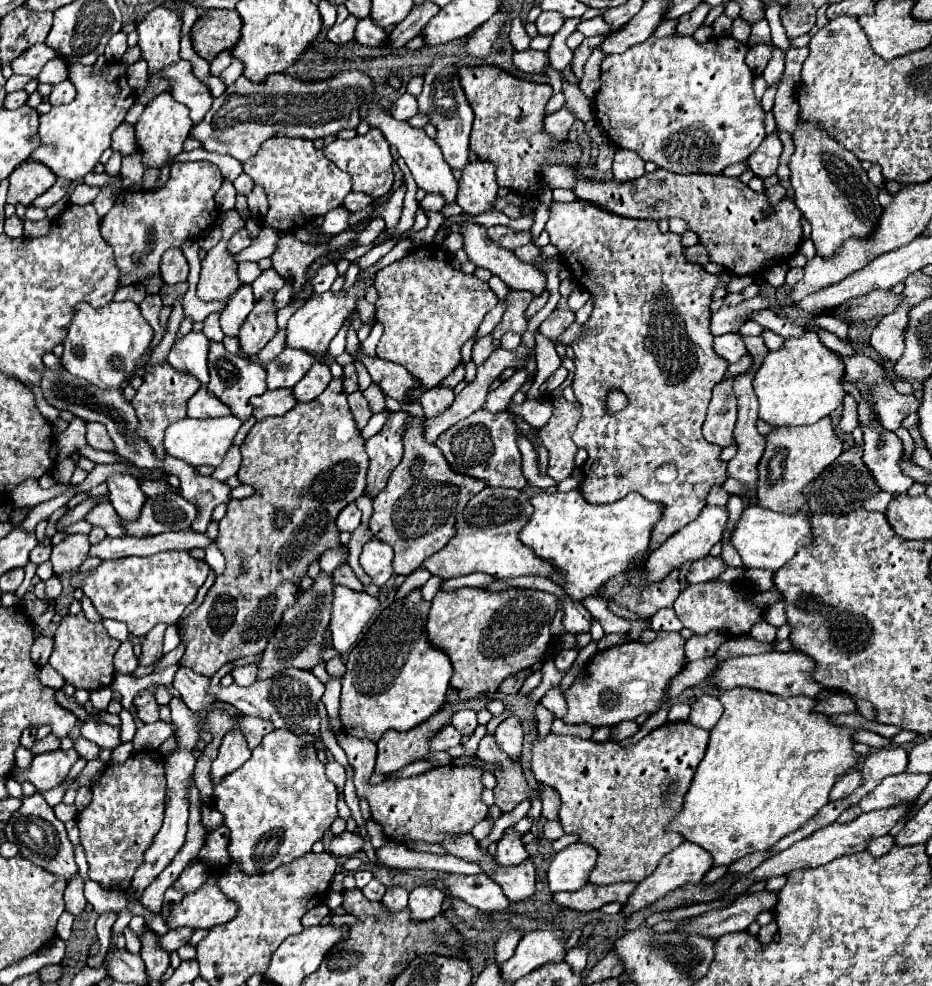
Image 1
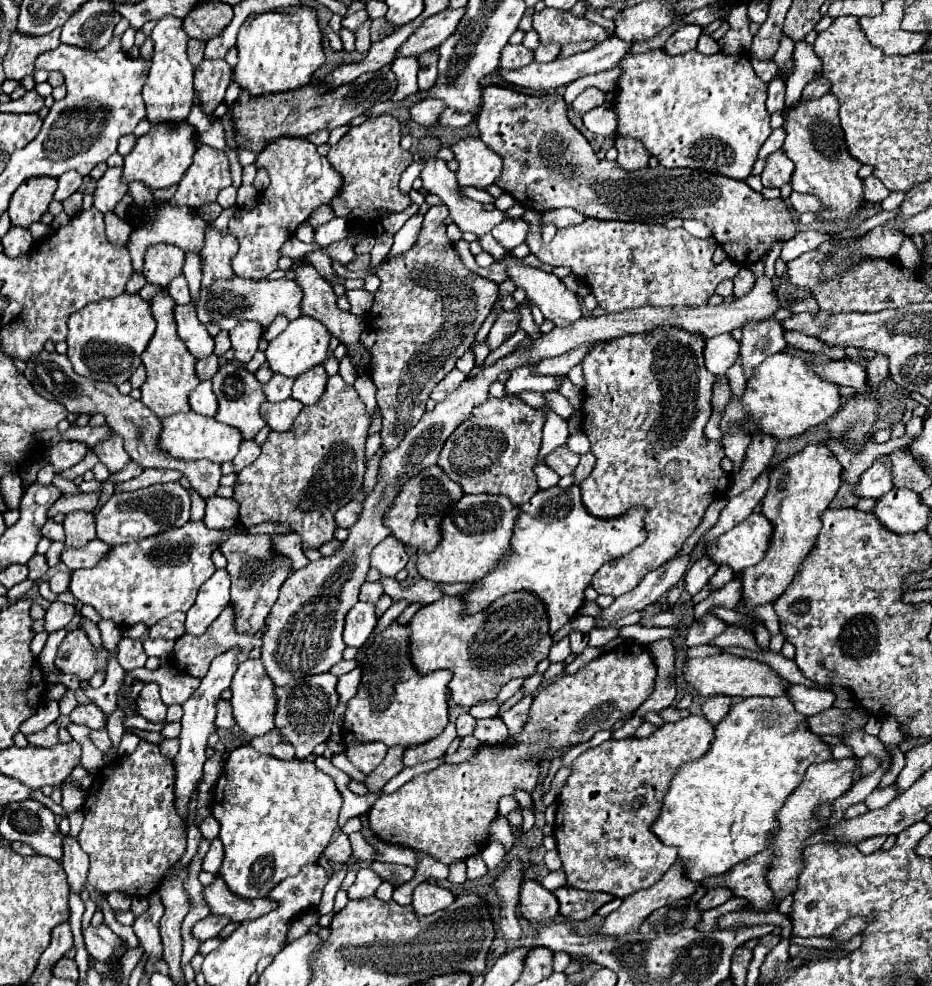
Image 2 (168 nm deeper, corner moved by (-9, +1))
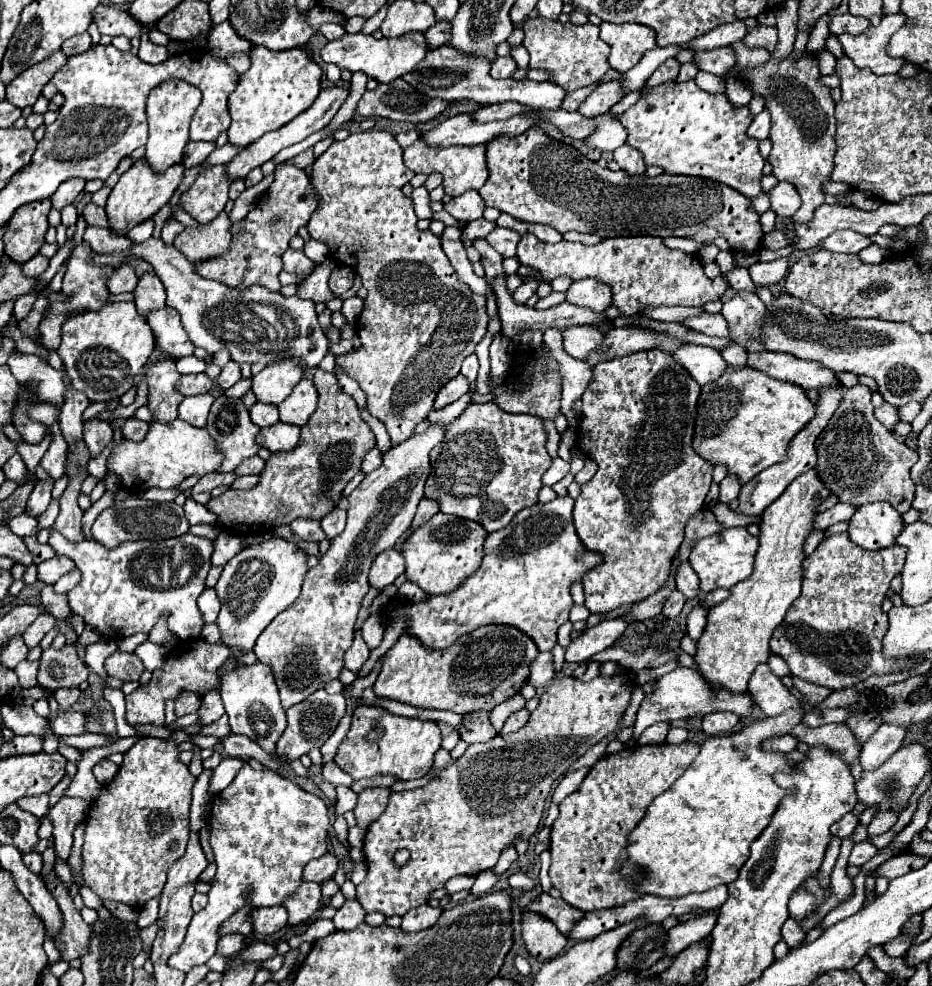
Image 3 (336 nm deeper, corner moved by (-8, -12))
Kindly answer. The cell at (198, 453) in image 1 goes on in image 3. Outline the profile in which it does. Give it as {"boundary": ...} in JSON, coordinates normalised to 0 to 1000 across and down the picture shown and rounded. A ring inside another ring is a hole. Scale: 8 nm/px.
{"boundary":[[[187,426],[182,430],[163,428],[157,444],[152,448],[133,446],[122,454],[116,465],[116,475],[131,485],[131,495],[150,501],[144,497],[157,495],[189,495],[202,483],[219,483],[223,477],[234,477],[240,467],[240,460],[234,456],[232,448],[225,444],[221,434],[210,434],[197,426]],[[139,487],[144,491],[139,491]]]}

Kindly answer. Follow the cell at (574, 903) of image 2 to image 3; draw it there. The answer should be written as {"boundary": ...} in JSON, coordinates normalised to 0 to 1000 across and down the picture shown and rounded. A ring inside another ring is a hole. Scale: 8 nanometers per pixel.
{"boundary":[[[586,905],[577,913],[573,913],[564,923],[573,923],[590,931],[605,949],[609,949],[609,943],[614,943],[618,935],[627,931],[627,923],[618,923],[616,919],[609,919],[603,911],[594,911]]]}

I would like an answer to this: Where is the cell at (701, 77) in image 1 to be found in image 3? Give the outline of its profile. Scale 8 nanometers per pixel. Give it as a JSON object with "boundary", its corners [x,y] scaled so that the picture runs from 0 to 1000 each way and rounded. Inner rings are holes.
{"boundary":[[[717,81],[708,87],[691,87],[685,103],[667,116],[665,124],[674,132],[672,146],[687,152],[691,156],[691,164],[695,168],[708,168],[708,170],[712,170],[715,176],[762,181],[762,183],[775,185],[775,187],[792,193],[800,201],[809,201],[818,195],[815,181],[818,181],[820,160],[815,158],[813,142],[805,140],[800,136],[803,128],[807,126],[805,112],[803,112],[803,108],[788,108],[777,93],[762,95],[762,93],[749,89],[745,81],[736,81],[736,83]]]}

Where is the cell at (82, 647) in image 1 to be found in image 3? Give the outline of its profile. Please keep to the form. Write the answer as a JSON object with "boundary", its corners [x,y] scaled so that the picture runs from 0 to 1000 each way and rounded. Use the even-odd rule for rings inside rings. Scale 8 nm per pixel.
{"boundary":[[[71,653],[64,659],[47,659],[43,671],[41,694],[45,698],[82,698],[94,690],[94,677],[77,653]]]}

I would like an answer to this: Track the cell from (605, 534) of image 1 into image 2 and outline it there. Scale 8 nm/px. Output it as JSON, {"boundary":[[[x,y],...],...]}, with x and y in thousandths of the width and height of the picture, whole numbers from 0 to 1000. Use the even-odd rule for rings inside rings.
{"boundary":[[[613,492],[611,496],[591,494],[576,498],[557,514],[557,524],[548,545],[548,561],[533,571],[533,577],[516,585],[516,589],[505,591],[505,597],[495,603],[499,610],[499,624],[523,618],[531,608],[544,601],[568,599],[585,614],[589,626],[589,644],[593,644],[623,618],[628,610],[626,599],[634,593],[636,581],[649,569],[668,565],[692,549],[694,541],[690,537],[690,526],[692,516],[688,514],[671,520],[668,524],[651,528],[632,522],[626,514],[623,496],[619,492]]]}

